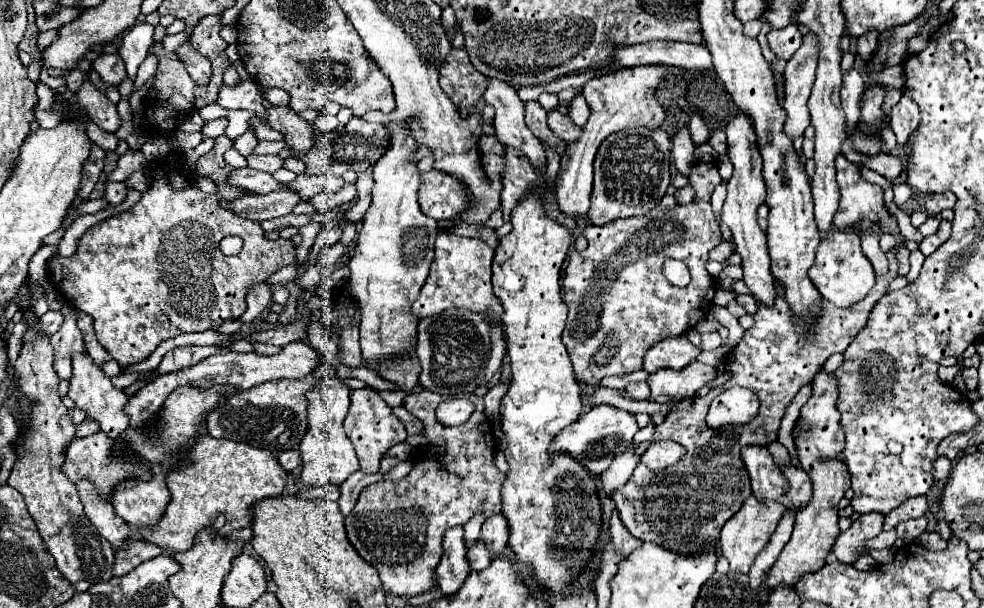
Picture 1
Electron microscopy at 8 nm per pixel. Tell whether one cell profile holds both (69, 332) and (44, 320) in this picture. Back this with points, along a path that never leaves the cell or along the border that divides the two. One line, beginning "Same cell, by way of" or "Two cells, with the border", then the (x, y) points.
Two cells, with the border (49, 337), (56, 334), (56, 332), (60, 329), (62, 322), (64, 321), (64, 317), (62, 316), (62, 313), (60, 311)

